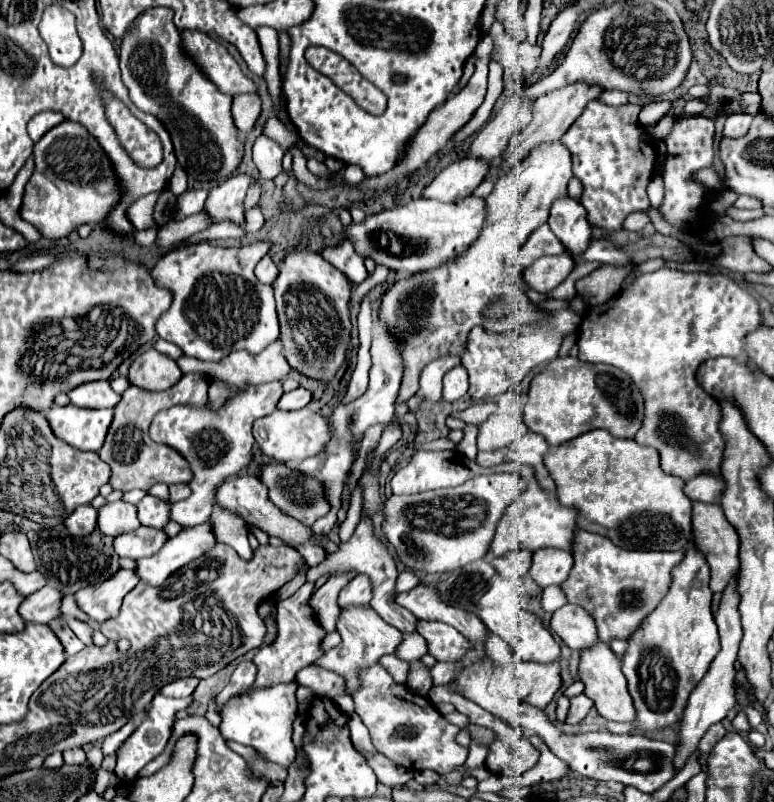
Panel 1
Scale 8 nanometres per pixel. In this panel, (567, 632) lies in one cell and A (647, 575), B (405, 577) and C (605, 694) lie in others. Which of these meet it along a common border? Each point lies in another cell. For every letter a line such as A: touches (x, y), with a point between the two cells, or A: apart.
A: touches (591, 617)
B: apart
C: touches (592, 647)

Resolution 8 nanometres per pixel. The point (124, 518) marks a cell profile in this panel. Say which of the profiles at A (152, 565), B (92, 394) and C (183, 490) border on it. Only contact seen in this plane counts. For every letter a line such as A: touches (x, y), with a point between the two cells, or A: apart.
A: apart
B: apart
C: apart

